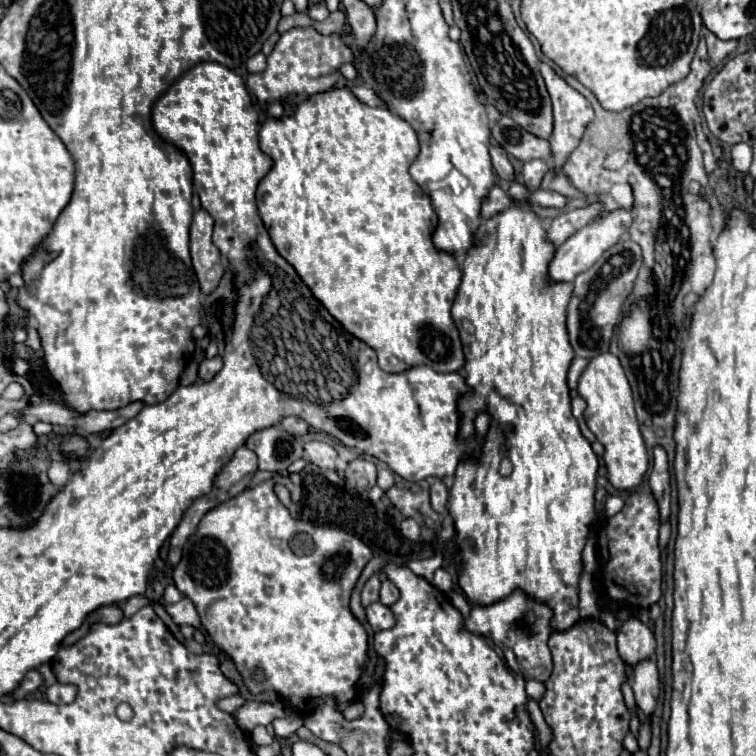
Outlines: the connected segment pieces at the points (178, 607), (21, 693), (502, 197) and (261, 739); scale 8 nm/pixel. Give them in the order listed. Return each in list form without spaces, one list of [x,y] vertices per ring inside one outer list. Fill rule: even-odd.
[[[184,597],[178,603],[162,603],[162,605],[168,611],[168,615],[174,619],[176,625],[192,625],[196,629],[202,627],[200,617],[198,617],[198,613],[194,609],[194,603],[188,597]]]
[[[28,671],[22,685],[14,691],[14,699],[24,699],[28,693],[32,693],[34,689],[38,689],[42,685],[42,675],[38,671]]]
[[[496,185],[490,191],[490,195],[484,199],[484,203],[482,203],[482,221],[490,219],[490,217],[494,217],[498,213],[502,213],[504,209],[510,207],[510,203],[512,203],[512,199]]]
[[[261,725],[253,730],[251,737],[258,746],[270,745],[274,741],[274,737],[267,732],[266,727]]]

